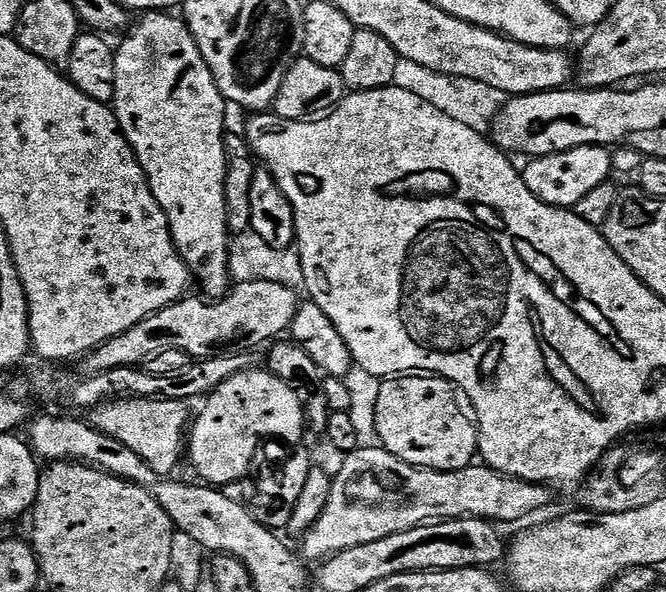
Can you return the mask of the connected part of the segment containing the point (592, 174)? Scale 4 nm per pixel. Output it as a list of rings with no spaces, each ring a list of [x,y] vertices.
[[[603,144],[578,146],[574,150],[562,150],[558,154],[533,156],[523,165],[522,175],[530,194],[534,194],[543,204],[555,208],[575,209],[576,204],[590,190],[609,183],[613,175],[613,153]]]

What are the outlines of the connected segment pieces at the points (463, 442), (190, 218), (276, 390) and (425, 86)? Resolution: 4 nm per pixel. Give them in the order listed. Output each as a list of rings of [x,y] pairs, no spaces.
[[[401,374],[385,379],[377,400],[377,430],[381,435],[383,448],[402,462],[412,464],[416,468],[453,472],[469,467],[478,456],[478,433],[475,419],[469,415],[466,408],[464,413],[463,407],[465,408],[465,405],[452,381],[444,379],[443,376]]]
[[[164,10],[145,12],[140,21],[127,33],[128,37],[115,49],[116,94],[114,111],[120,129],[128,145],[134,150],[138,162],[148,180],[150,190],[162,206],[168,219],[168,229],[177,254],[188,267],[191,279],[200,283],[205,297],[219,298],[230,291],[228,271],[228,246],[230,229],[228,226],[228,207],[226,206],[226,174],[230,152],[224,149],[224,95],[218,90],[210,66],[194,42],[188,25],[179,15]]]
[[[245,370],[234,374],[226,382],[222,382],[214,391],[209,392],[203,401],[204,409],[200,413],[195,413],[194,423],[190,428],[190,435],[186,440],[186,460],[192,463],[192,468],[197,472],[199,479],[208,486],[228,486],[235,480],[240,480],[248,472],[248,467],[252,464],[252,451],[256,448],[259,440],[264,440],[267,436],[277,436],[280,440],[296,446],[306,433],[306,421],[301,397],[297,389],[285,380],[279,380],[273,372],[261,370],[252,372]]]
[[[402,59],[394,66],[394,78],[391,85],[396,88],[409,90],[430,106],[435,106],[444,114],[454,118],[456,122],[464,126],[470,126],[476,132],[485,133],[492,125],[494,118],[508,104],[510,97],[504,91],[495,89],[494,86],[487,85],[486,82],[477,82],[470,78],[458,78],[438,74],[430,71],[424,66],[418,66],[416,62],[409,59]]]

